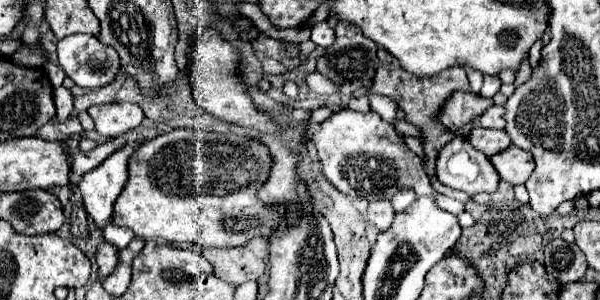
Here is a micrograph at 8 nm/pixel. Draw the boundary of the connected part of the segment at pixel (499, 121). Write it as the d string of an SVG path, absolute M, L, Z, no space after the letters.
M493 104L493 108L489 108L481 118L479 118L479 126L483 128L505 128L505 108Z

